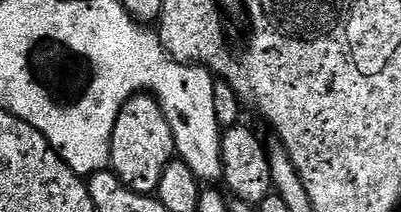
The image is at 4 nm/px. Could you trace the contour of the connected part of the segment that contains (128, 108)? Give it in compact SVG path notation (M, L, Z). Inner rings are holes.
M146 93L135 94L121 107L113 127L110 172L126 189L151 195L156 192L162 173L175 156L175 136L162 107Z

